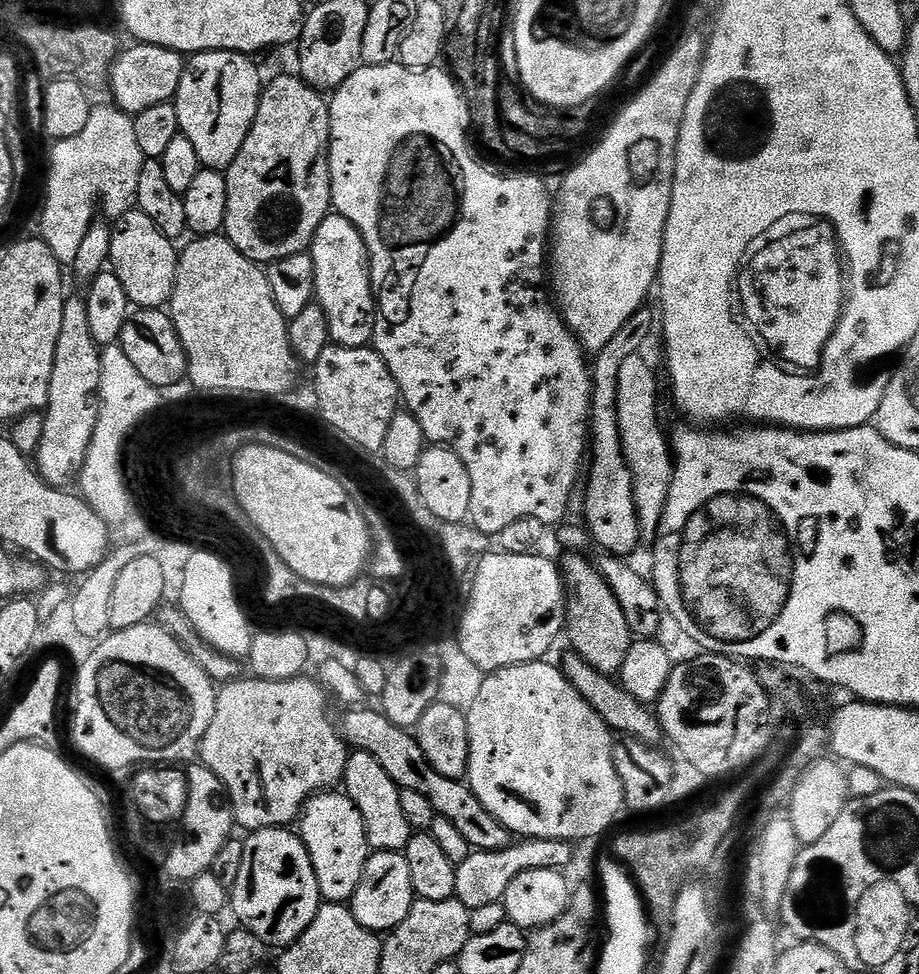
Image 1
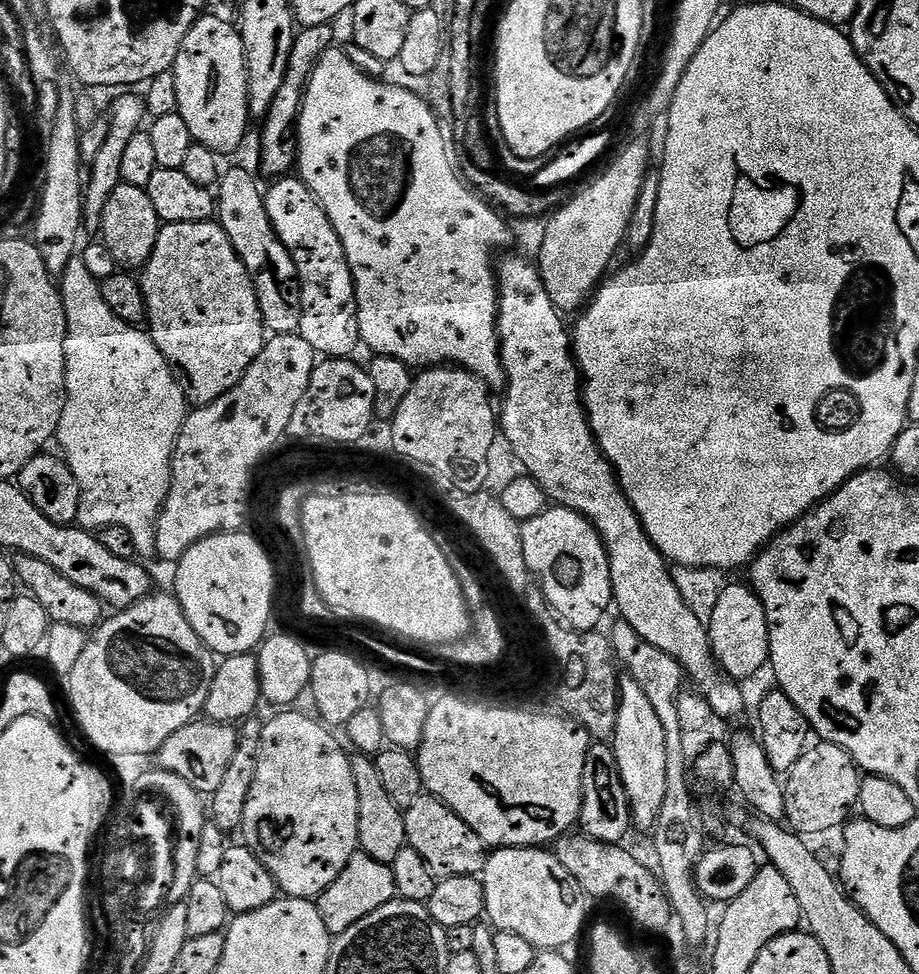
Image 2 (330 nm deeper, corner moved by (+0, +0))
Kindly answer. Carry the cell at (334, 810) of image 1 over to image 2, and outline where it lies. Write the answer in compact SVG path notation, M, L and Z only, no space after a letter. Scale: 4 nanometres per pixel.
M296 710L277 711L277 716L264 724L258 770L254 774L254 786L250 786L250 798L246 798L243 843L270 870L277 889L285 897L315 901L346 870L346 862L350 862L360 847L358 786L354 786L352 761L349 753L344 753L345 745L340 745L319 719L311 720L292 711Z

